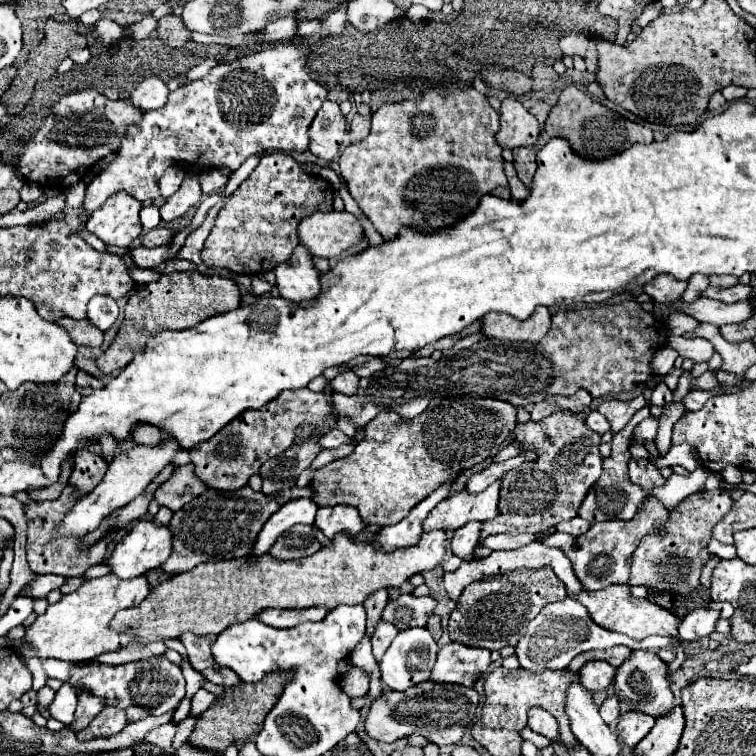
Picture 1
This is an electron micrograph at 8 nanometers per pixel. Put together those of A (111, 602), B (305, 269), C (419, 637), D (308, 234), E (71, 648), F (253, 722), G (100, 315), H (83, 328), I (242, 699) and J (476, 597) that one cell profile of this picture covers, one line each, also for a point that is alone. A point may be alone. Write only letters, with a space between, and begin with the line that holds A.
A E
B
C
D
F I
G
H
J

